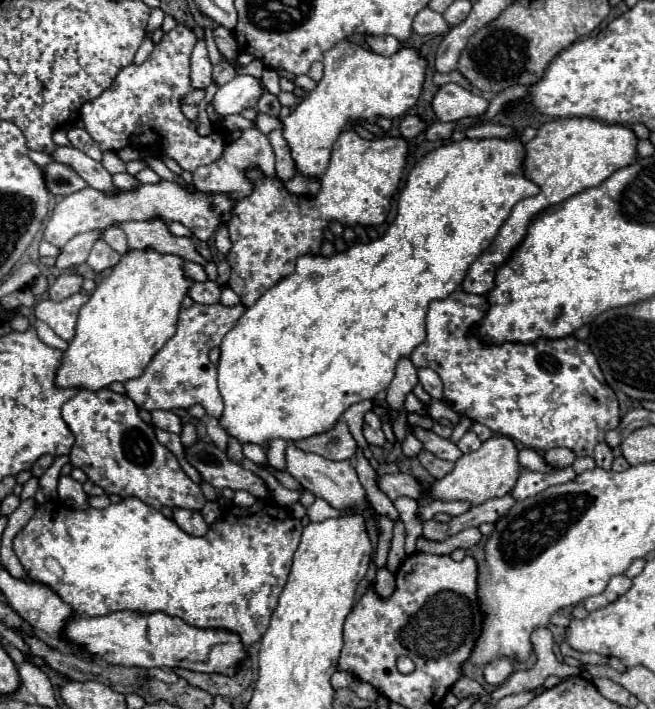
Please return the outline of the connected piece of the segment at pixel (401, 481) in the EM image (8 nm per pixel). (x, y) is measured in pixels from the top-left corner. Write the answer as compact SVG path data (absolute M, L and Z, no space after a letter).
M394 473L394 475L382 475L376 479L378 483L378 489L388 495L392 501L406 495L406 497L412 497L412 499L418 499L422 495L422 487L420 483L412 477L412 475L406 475L406 473Z

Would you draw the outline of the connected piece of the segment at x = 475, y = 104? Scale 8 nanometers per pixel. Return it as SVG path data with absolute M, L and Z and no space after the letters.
M448 83L438 89L432 107L440 121L460 121L464 117L482 117L488 109L488 101L456 83Z

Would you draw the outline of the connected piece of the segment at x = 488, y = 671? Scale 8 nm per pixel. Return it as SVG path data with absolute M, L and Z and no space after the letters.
M492 661L484 667L484 681L492 687L502 685L512 675L512 661Z

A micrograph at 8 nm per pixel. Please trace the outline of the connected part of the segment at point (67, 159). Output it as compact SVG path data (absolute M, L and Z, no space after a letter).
M58 147L52 157L60 163L72 165L72 169L76 169L76 173L94 189L112 195L118 193L118 187L114 187L112 183L112 175L102 167L102 163L90 159L88 155L84 155L82 151L74 149L74 147Z

